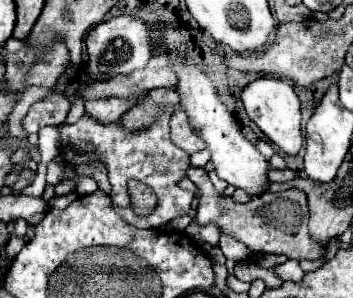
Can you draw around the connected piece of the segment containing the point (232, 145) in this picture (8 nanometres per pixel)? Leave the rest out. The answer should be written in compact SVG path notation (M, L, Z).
M186 62L186 64L178 64L176 72L178 72L176 90L180 92L180 104L184 106L184 112L190 120L190 124L196 126L200 138L204 138L206 148L212 152L212 162L216 166L216 174L222 180L226 180L230 186L242 188L250 198L262 196L270 186L270 180L268 180L270 164L268 164L268 160L254 148L252 142L248 142L242 136L238 120L222 104L220 96L216 94L212 80L206 76L202 66Z

